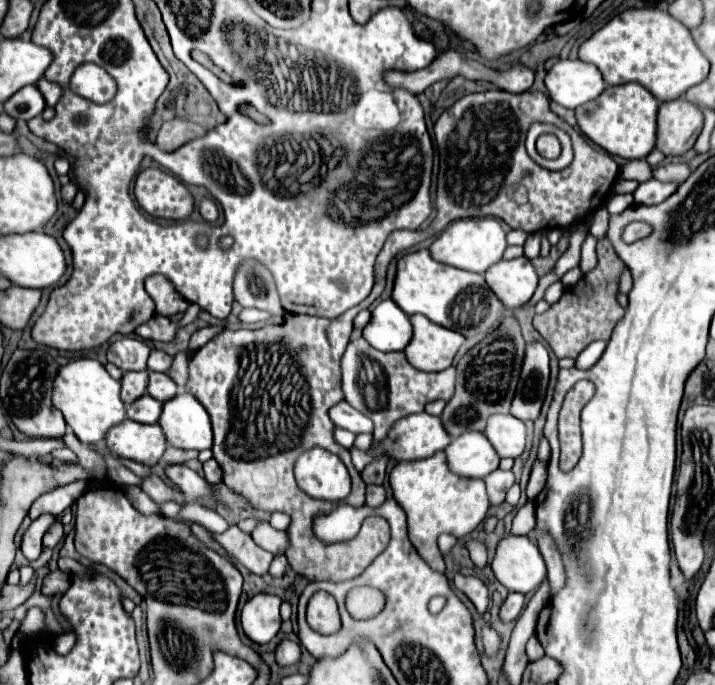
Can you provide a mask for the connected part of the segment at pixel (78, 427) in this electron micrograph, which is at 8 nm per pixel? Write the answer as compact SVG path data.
M91 358L73 360L59 370L59 376L55 380L53 402L55 408L63 412L67 426L83 444L103 442L107 432L127 418L127 410L121 400L121 382L113 380L99 360Z

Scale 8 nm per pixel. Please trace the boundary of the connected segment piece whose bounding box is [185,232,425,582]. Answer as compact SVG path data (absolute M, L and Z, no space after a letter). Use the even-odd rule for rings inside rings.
M393 232L379 252L375 264L375 286L367 300L349 308L335 320L307 318L307 342L301 340L297 330L285 326L289 322L283 322L283 326L265 326L261 330L225 328L199 348L199 352L193 352L189 360L189 380L185 390L191 392L211 416L215 436L213 458L223 470L223 482L243 494L257 508L269 512L281 510L291 516L291 526L287 530L291 536L291 548L287 550L287 560L297 574L309 580L351 580L359 576L389 544L389 532L363 532L347 544L323 544L313 534L311 524L317 514L331 512L337 502L315 500L305 494L295 484L293 464L305 446L323 446L329 452L335 452L353 478L353 488L345 502L351 506L365 504L365 482L351 464L349 450L335 444L335 424L329 418L329 410L345 398L341 390L341 356L353 330L353 318L381 296L391 260L421 240L425 240L425 232ZM285 350L291 350L293 364ZM285 366L295 368L297 378L285 378L283 370L289 370Z

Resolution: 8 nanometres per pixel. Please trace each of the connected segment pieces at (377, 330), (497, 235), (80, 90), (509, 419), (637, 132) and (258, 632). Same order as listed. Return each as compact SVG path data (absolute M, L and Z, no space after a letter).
M383 300L371 314L371 322L363 328L363 338L381 352L403 350L413 338L409 316L393 302Z
M461 218L457 222L451 222L431 244L431 256L439 260L441 264L479 272L483 274L489 266L497 264L503 258L503 252L507 248L505 240L505 228L497 218Z
M81 64L69 80L69 90L101 104L115 96L115 80L97 64Z
M511 414L491 416L483 432L491 440L491 444L495 444L495 450L501 458L519 458L525 450L527 428L519 418Z
M631 82L623 86L609 86L603 96L575 108L577 124L587 138L605 148L613 156L621 156L625 160L645 158L657 140L657 98L643 86Z
M257 594L241 610L241 628L243 632L257 644L271 642L279 628L281 628L281 616L279 616L281 598L273 594Z

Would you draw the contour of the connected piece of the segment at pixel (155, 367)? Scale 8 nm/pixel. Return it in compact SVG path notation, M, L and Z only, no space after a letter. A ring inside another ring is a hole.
M151 350L147 368L153 372L167 372L171 368L171 362L173 362L173 358L169 354L165 354L161 350Z

